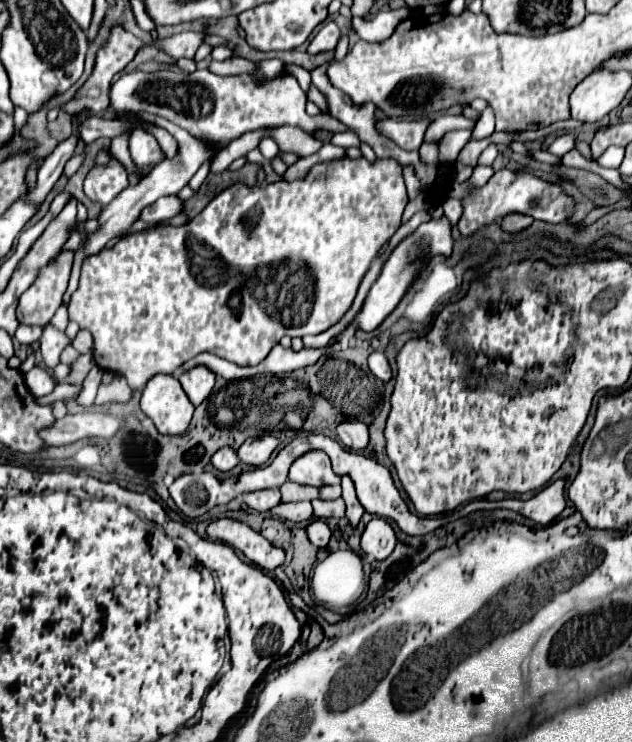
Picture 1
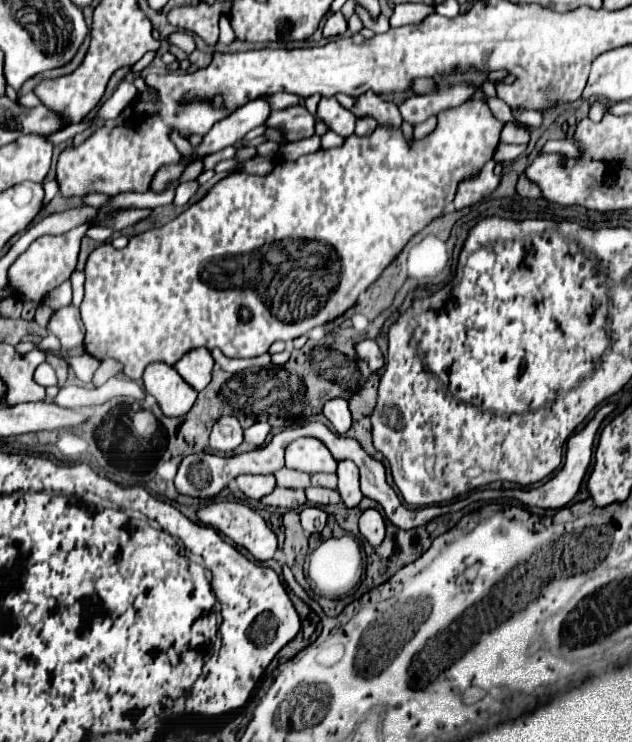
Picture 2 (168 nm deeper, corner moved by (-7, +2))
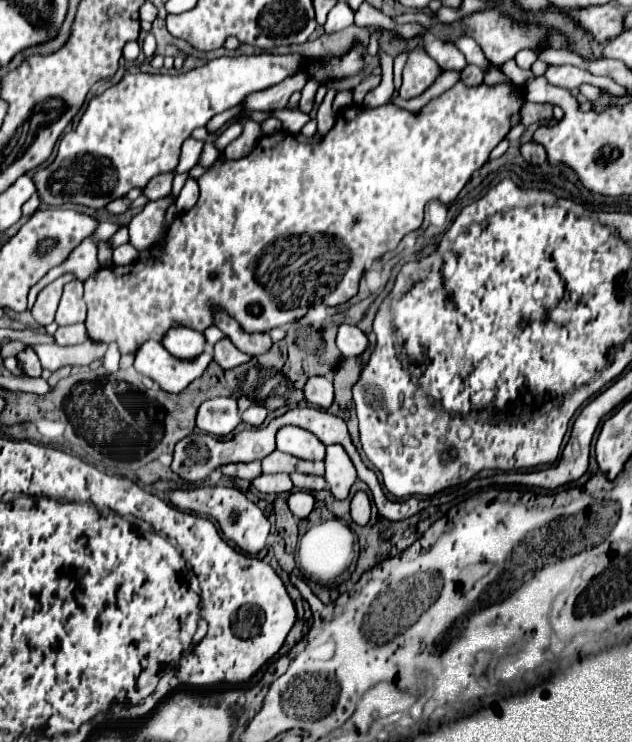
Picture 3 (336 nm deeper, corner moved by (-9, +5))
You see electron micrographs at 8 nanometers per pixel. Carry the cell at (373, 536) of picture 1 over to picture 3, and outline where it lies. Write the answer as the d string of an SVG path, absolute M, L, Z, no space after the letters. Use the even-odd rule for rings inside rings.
M356 492L350 500L350 516L356 524L364 526L370 520L370 500L364 492Z

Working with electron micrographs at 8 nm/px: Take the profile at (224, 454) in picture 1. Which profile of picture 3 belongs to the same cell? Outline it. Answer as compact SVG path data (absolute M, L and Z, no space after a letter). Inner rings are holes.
M208 398L196 412L196 426L212 436L226 436L238 426L238 406L234 398Z

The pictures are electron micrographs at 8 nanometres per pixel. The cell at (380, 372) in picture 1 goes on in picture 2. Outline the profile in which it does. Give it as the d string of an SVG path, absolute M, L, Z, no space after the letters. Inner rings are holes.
M364 339L356 345L356 353L360 359L368 361L368 367L372 371L378 371L384 367L384 357L380 353L380 347L376 345L376 341L370 341L370 339Z

